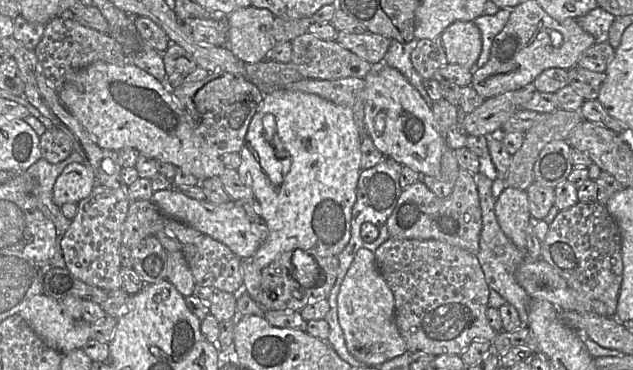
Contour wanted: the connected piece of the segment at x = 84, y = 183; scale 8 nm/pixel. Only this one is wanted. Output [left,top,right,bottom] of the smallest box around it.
[53,163,96,207]

